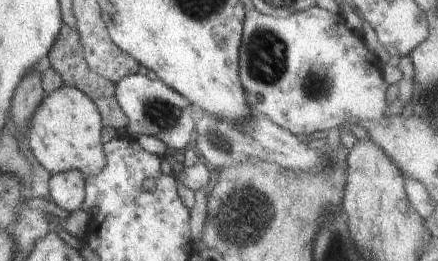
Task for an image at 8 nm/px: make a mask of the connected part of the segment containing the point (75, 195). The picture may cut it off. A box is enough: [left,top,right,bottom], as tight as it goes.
[49,170,85,211]

